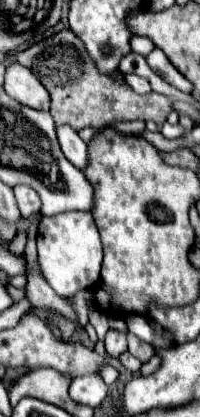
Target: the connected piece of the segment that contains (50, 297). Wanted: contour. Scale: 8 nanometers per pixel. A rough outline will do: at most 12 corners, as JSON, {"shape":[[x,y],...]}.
{"shape":[[38,224],[27,229],[24,251],[29,270],[25,287],[32,307],[56,309],[78,321],[70,299],[56,295],[40,273],[36,246]]}

